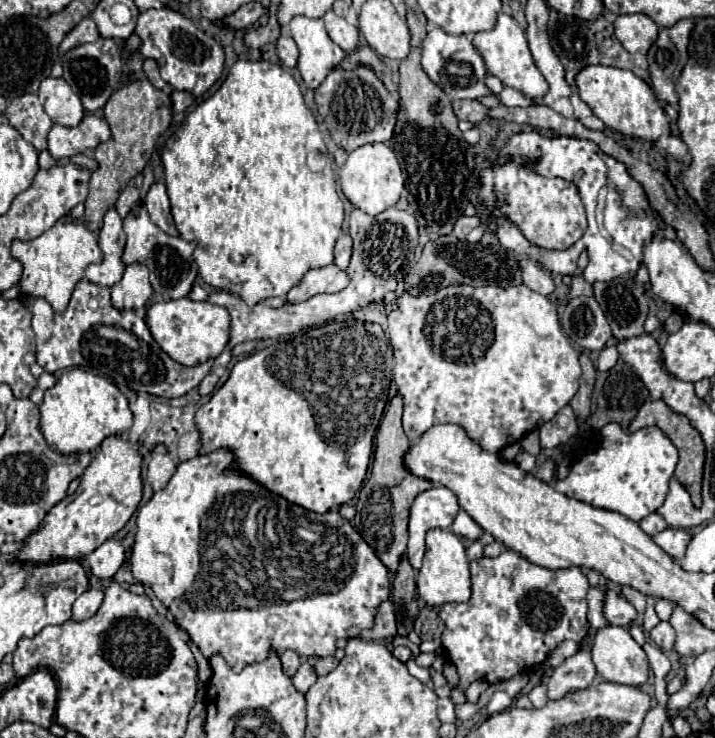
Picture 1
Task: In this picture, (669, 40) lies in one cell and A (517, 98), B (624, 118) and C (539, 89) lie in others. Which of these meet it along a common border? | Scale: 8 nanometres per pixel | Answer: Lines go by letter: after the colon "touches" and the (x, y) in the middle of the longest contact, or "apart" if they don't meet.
A: apart
B: touches (656, 95)
C: apart

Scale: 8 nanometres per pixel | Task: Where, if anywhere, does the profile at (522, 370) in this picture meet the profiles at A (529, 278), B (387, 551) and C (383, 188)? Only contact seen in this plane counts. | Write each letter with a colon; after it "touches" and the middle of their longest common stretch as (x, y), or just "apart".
A: touches (534, 290)
B: touches (401, 419)
C: apart

